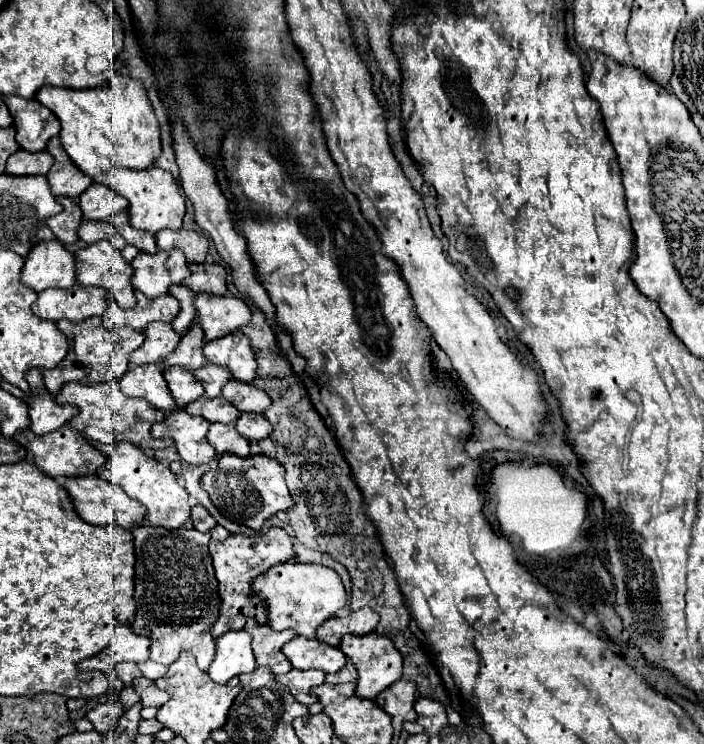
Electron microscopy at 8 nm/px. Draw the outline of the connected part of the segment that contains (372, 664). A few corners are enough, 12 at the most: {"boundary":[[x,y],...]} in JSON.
{"boundary":[[345,634],[357,694],[375,700],[401,680],[403,656],[379,634]]}

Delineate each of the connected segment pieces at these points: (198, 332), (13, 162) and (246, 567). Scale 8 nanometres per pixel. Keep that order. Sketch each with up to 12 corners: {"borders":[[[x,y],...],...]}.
{"borders":[[[195,322],[181,338],[167,366],[197,370],[203,356],[203,328]],[[17,150],[7,160],[7,174],[47,174],[53,158],[47,150]],[[283,528],[209,542],[219,638],[257,616],[251,580],[295,560]]]}

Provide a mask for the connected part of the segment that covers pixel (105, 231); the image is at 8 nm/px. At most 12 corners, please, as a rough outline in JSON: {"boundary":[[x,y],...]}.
{"boundary":[[85,220],[77,234],[87,244],[105,238],[119,250],[123,236],[111,222]]}

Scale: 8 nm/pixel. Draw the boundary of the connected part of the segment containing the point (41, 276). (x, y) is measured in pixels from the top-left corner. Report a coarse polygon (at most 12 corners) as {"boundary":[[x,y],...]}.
{"boundary":[[59,240],[39,242],[21,282],[35,292],[71,288],[75,254]]}

